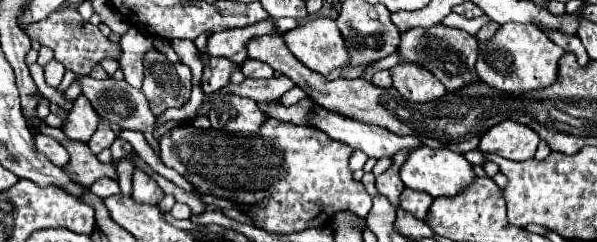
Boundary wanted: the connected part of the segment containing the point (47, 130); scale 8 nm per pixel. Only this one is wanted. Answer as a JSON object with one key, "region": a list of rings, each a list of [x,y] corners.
{"region":[[[42,126],[40,128],[42,134],[48,134],[52,138],[56,138],[58,142],[62,142],[62,146],[68,150],[70,154],[70,164],[64,168],[64,172],[78,182],[80,186],[88,188],[92,186],[98,178],[112,178],[116,180],[116,166],[114,164],[102,164],[98,162],[98,158],[90,152],[90,148],[84,142],[72,142],[64,136],[62,130],[58,128],[50,128],[50,126]]]}

